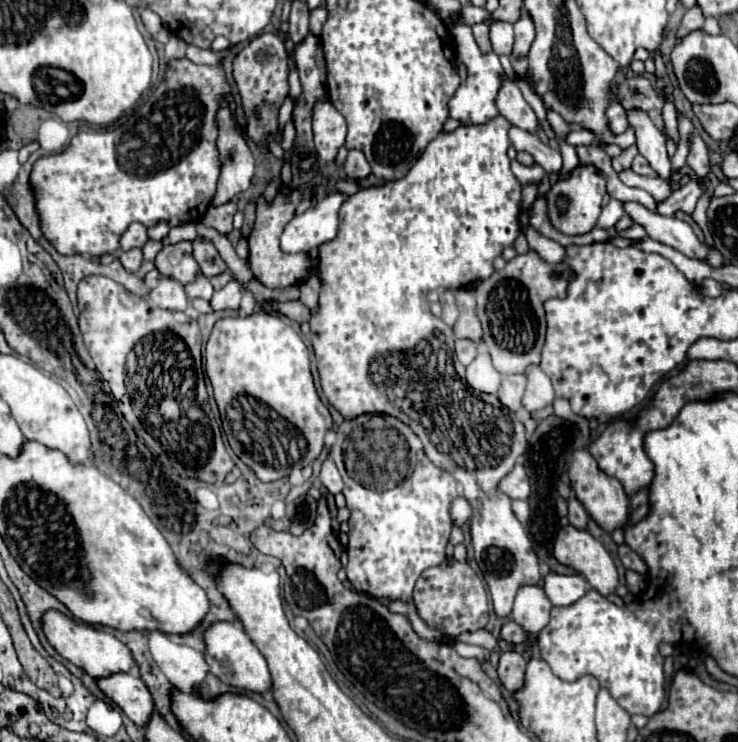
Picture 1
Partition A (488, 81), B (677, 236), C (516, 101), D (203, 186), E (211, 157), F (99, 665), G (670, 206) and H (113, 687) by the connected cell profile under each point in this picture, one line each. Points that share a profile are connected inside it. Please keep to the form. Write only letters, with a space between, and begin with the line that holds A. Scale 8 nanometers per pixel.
A
B
C
D E
F
G
H

